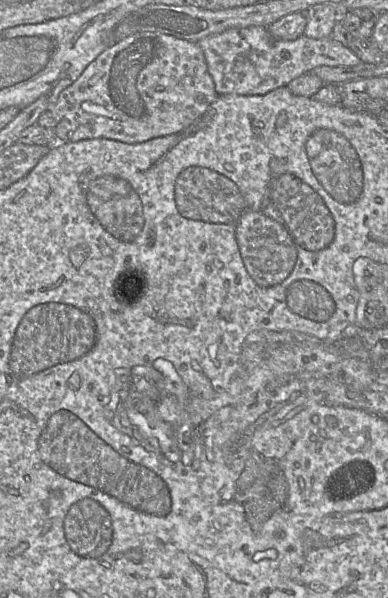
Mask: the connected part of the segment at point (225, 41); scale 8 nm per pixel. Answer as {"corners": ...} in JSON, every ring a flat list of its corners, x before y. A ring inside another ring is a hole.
{"corners":[[265,26,232,28,220,34,201,39,197,44,201,47,208,71,213,78,215,90,219,95,263,95,281,86,286,86,294,78,309,72,318,66,354,66,361,60,351,49,331,36,314,39,301,35,294,40,274,39]]}

